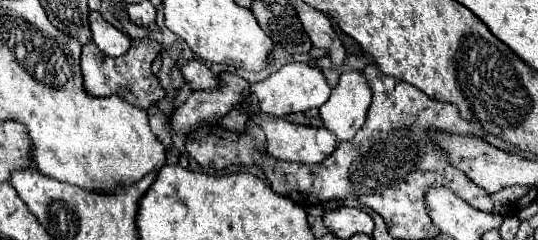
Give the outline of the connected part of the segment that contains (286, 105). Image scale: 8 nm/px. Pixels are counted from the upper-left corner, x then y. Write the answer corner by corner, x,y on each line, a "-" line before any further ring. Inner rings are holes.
288,63
276,73
272,73
268,79
260,83
250,83
250,93
258,97
260,111
274,117
284,117
294,111
308,111
312,107
322,107
328,101
330,91
332,87
328,85
324,73
308,63

